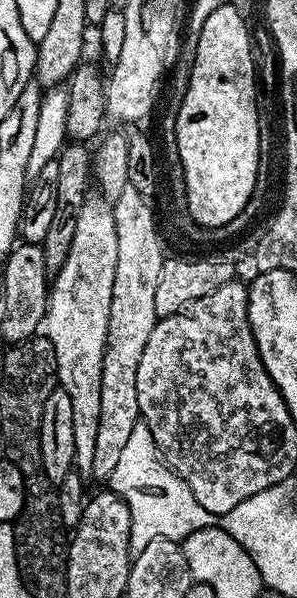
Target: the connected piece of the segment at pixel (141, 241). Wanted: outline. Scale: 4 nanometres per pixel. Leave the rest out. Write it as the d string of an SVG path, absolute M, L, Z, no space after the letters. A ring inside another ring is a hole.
M128 187L121 190L121 198L113 202L115 225L117 226L117 274L113 274L113 302L109 306L109 330L105 342L105 354L101 366L101 422L97 422L97 447L93 450L93 466L90 475L106 481L113 474L113 466L121 459L125 442L133 434L133 426L140 423L137 406L137 366L145 351L145 342L153 334L156 322L153 298L157 294L157 278L161 278L161 266L165 259L163 244L159 241L159 228L155 225L155 212L150 208L148 197Z

